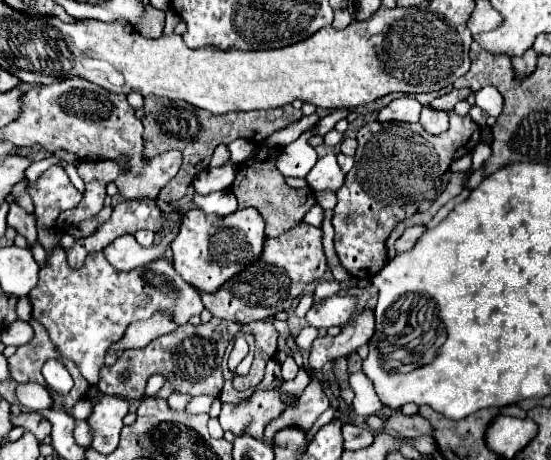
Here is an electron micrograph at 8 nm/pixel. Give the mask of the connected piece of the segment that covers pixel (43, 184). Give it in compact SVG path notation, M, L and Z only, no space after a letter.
M52 165L40 175L38 183L30 183L30 195L36 207L34 213L38 217L38 241L46 251L50 251L60 243L60 235L50 233L52 223L62 211L76 207L82 193L72 185L62 165Z

